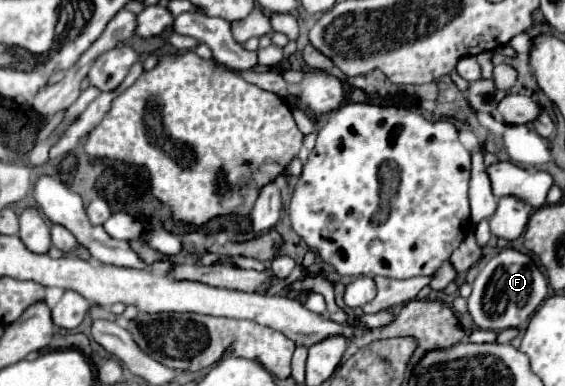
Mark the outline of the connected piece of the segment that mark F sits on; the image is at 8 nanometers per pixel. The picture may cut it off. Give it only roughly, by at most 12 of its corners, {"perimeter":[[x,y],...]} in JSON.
{"perimeter":[[515,249],[489,259],[467,297],[479,329],[521,327],[547,279]]}

